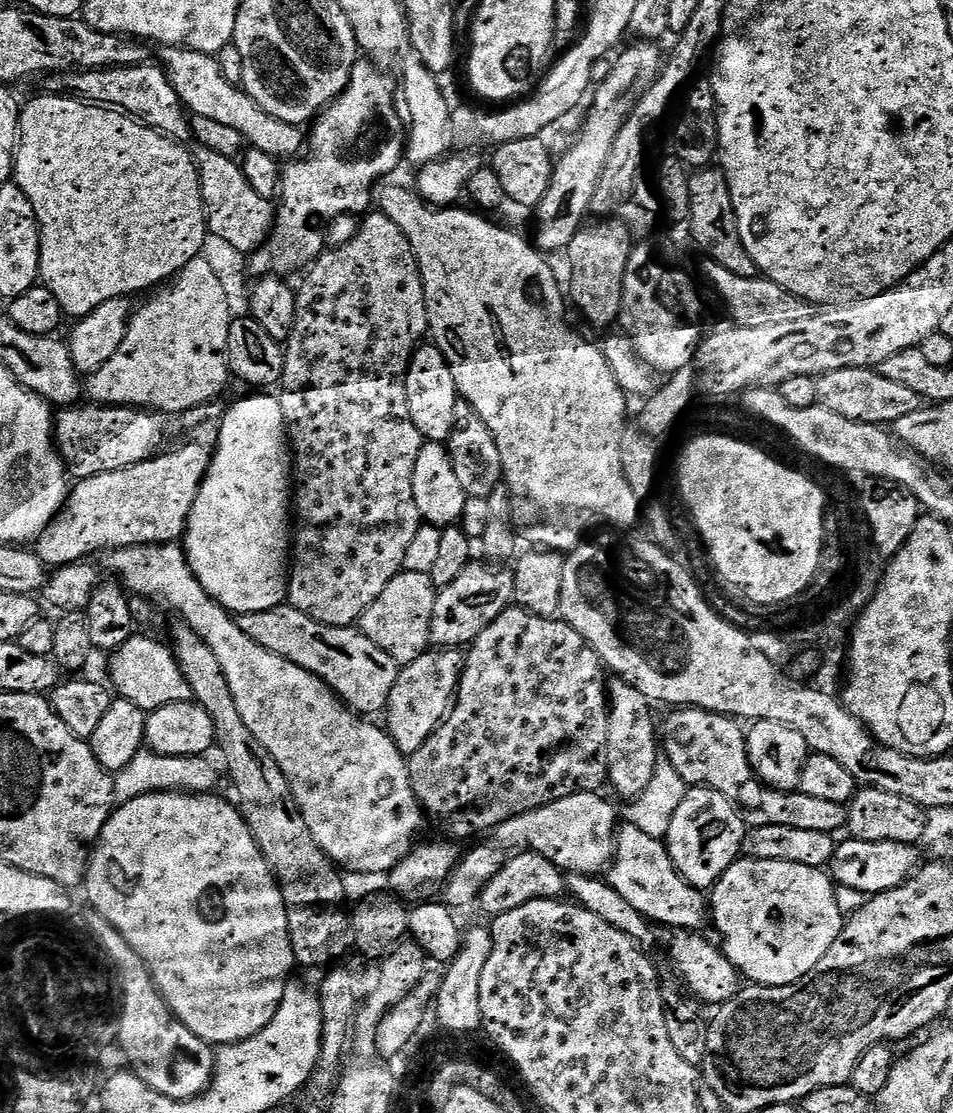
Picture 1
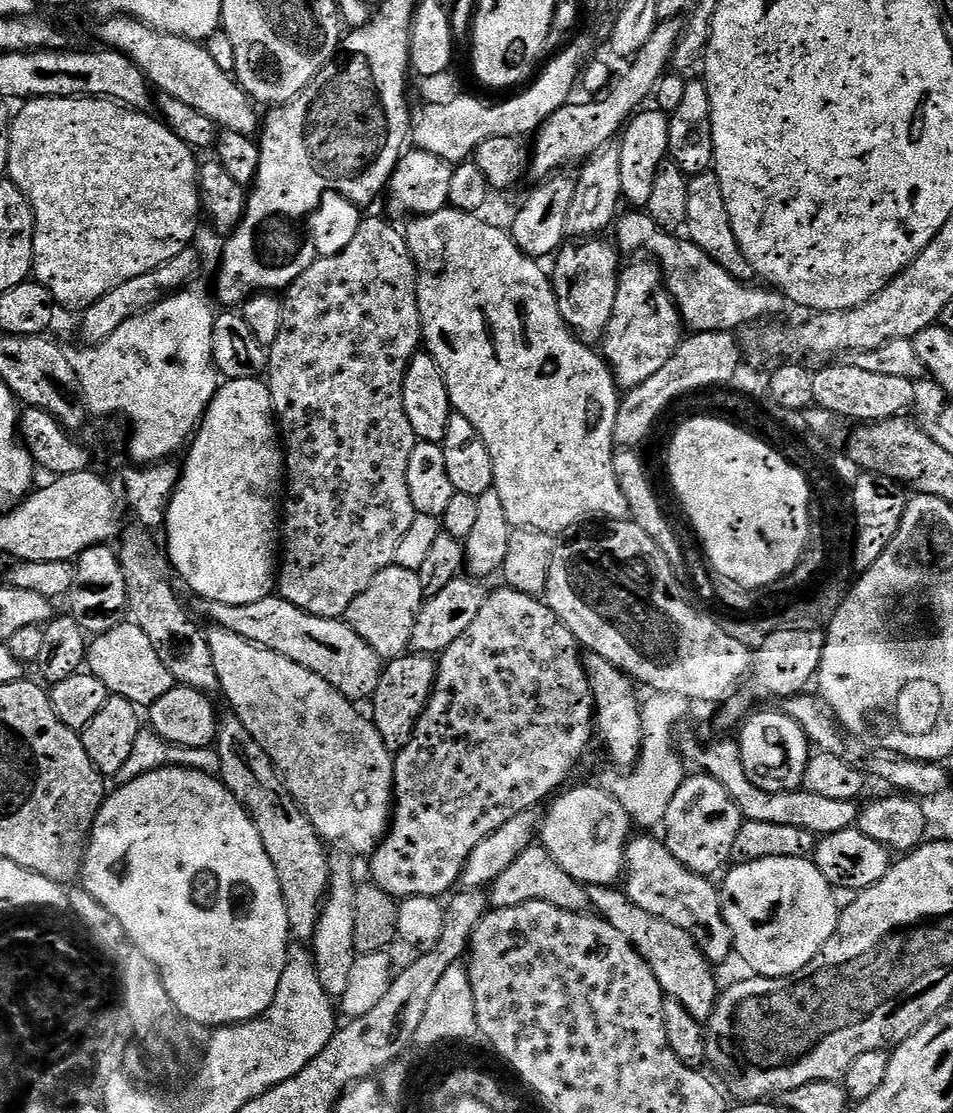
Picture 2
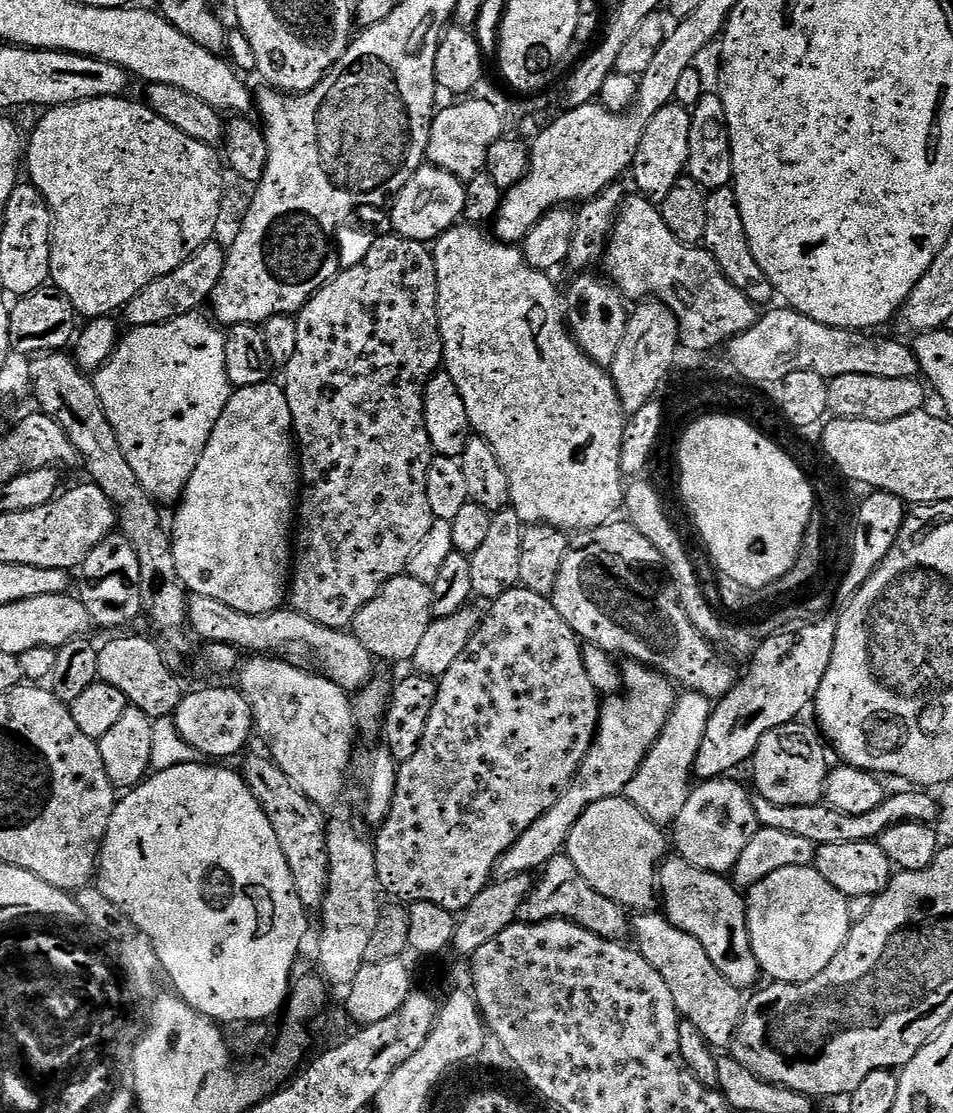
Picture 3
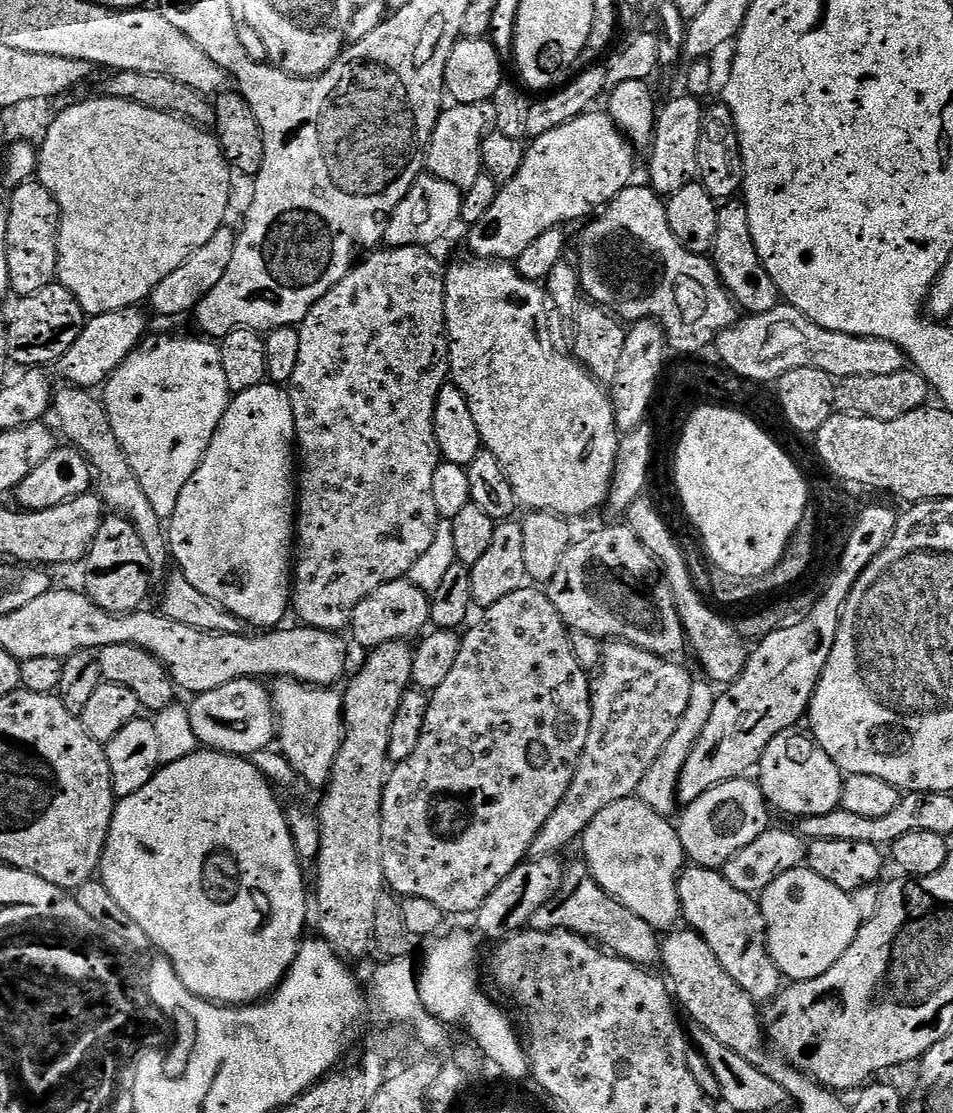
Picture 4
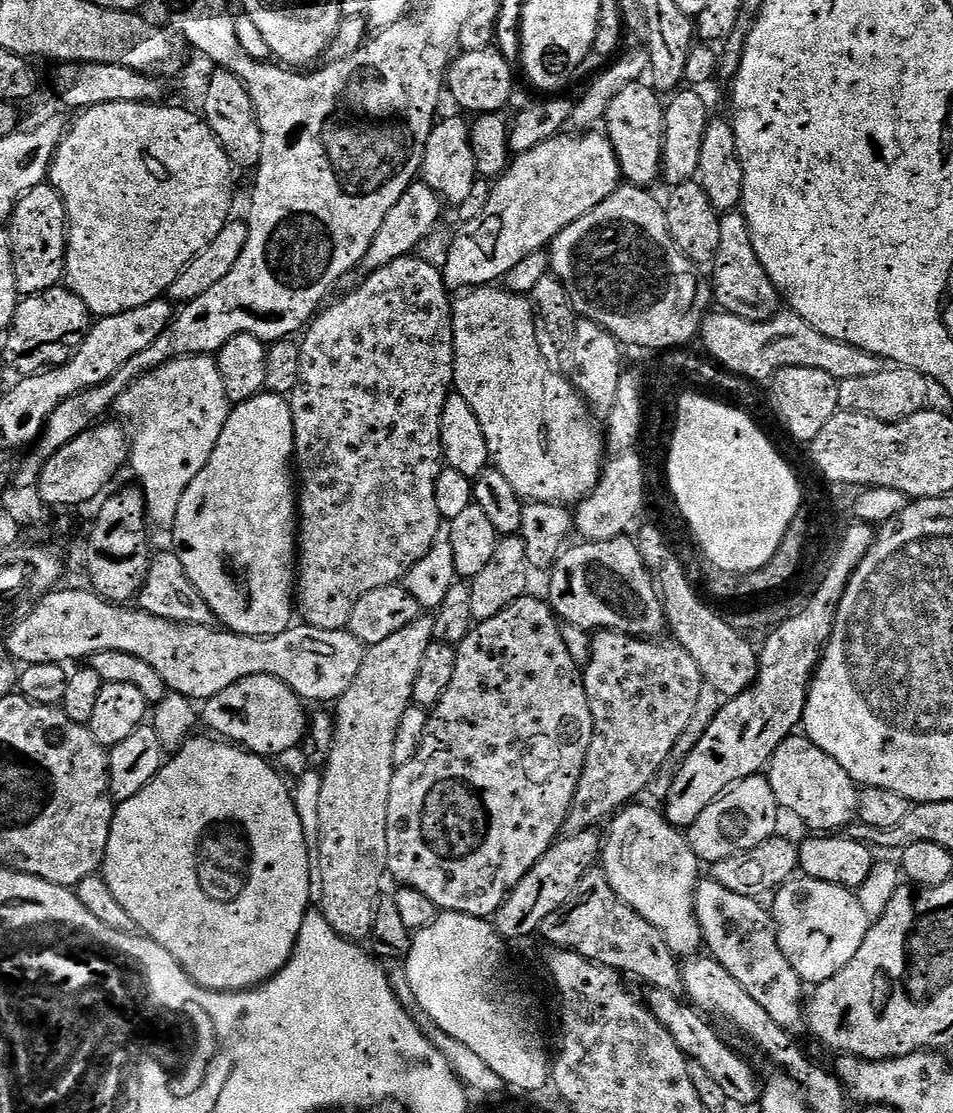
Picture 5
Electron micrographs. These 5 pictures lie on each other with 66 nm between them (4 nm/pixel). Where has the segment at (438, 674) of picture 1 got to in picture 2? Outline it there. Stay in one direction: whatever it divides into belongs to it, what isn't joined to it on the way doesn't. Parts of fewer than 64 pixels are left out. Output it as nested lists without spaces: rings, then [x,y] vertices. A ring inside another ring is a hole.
[[[405,654],[381,671],[376,693],[370,698],[370,719],[389,752],[398,754],[412,740],[420,715],[428,709],[428,700],[436,687],[437,661],[428,654]]]

